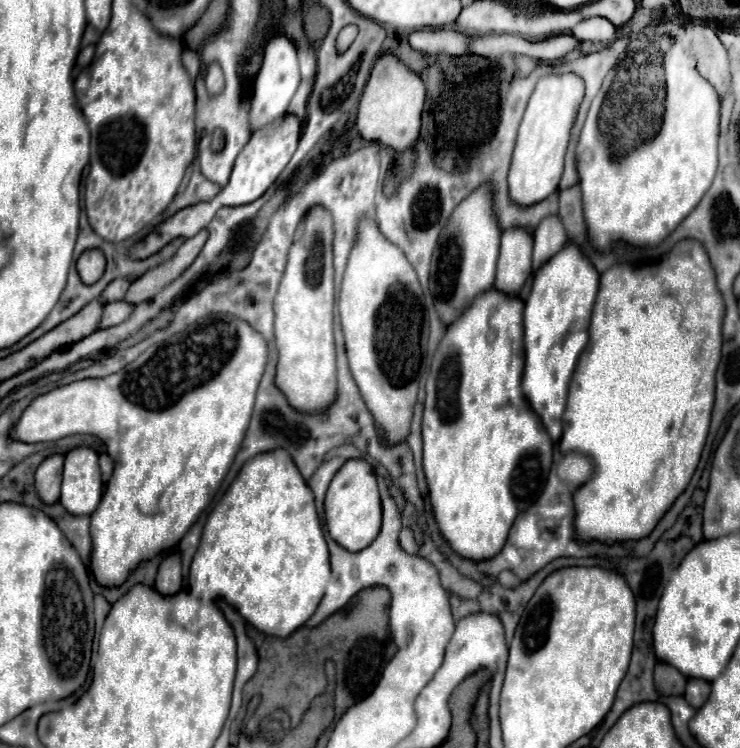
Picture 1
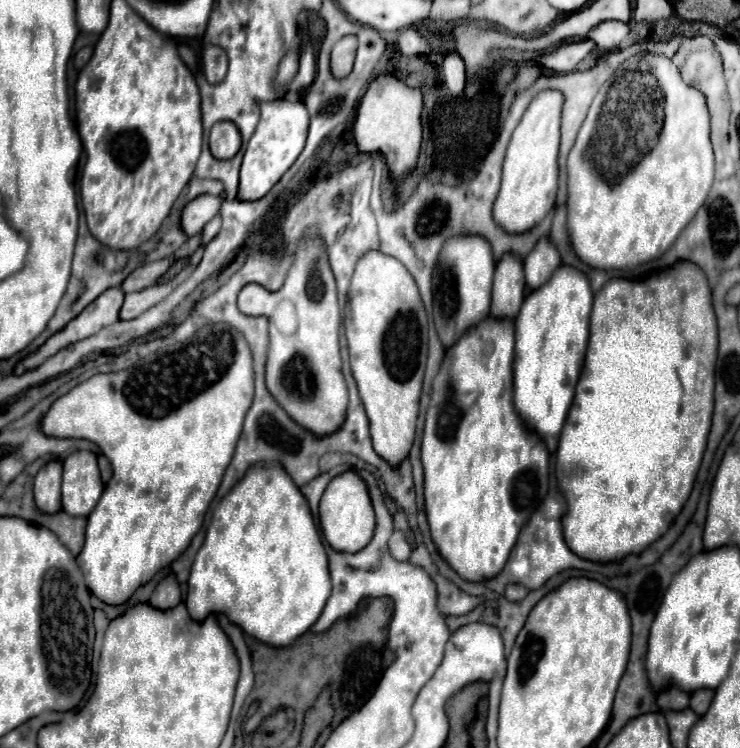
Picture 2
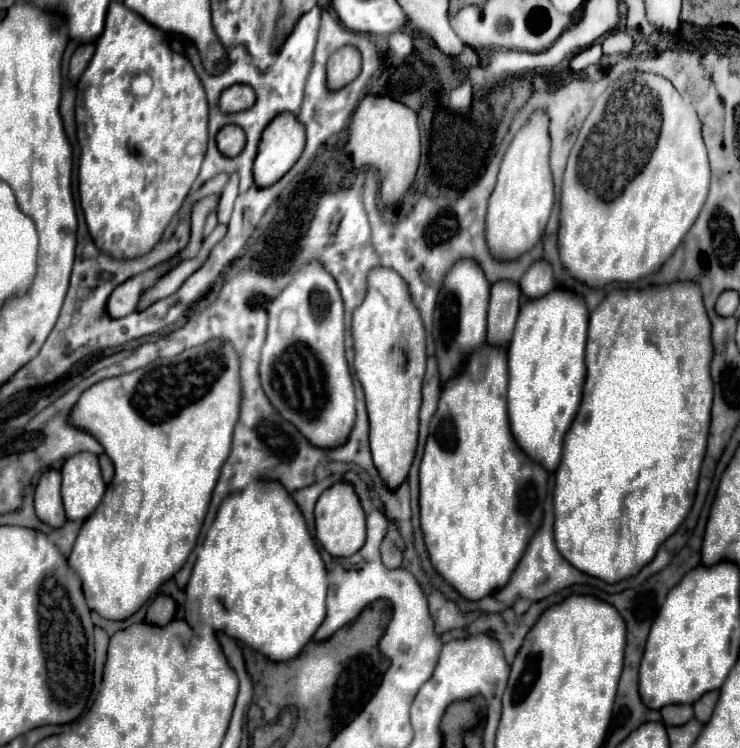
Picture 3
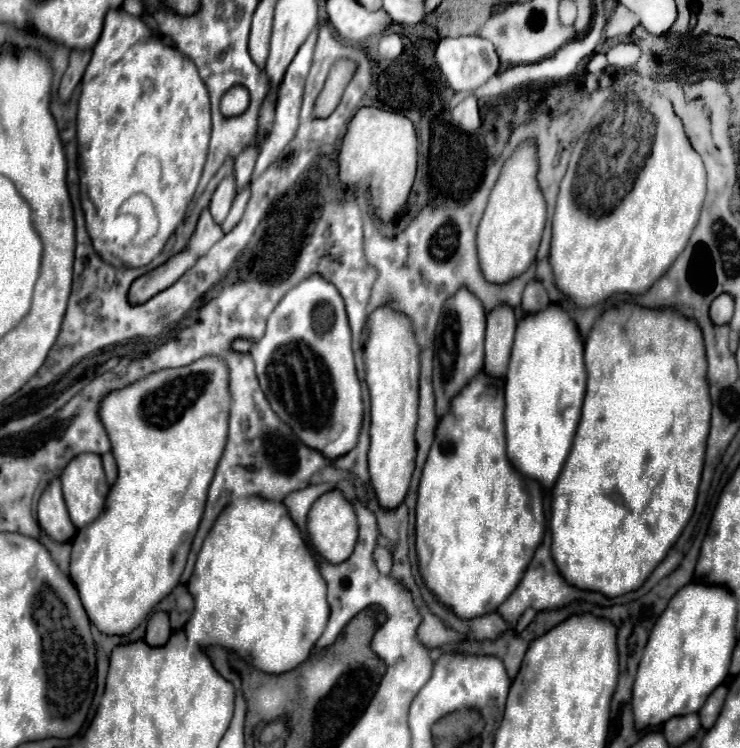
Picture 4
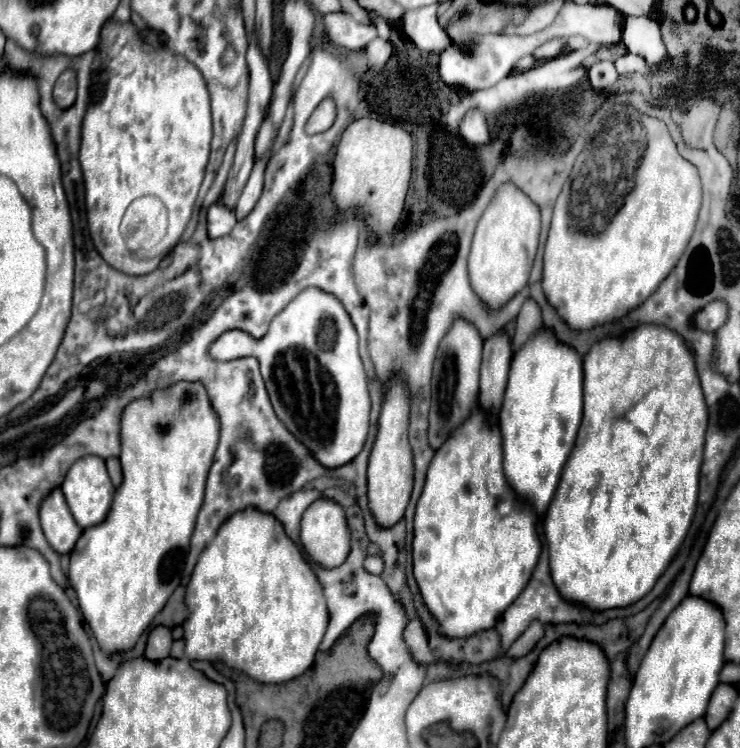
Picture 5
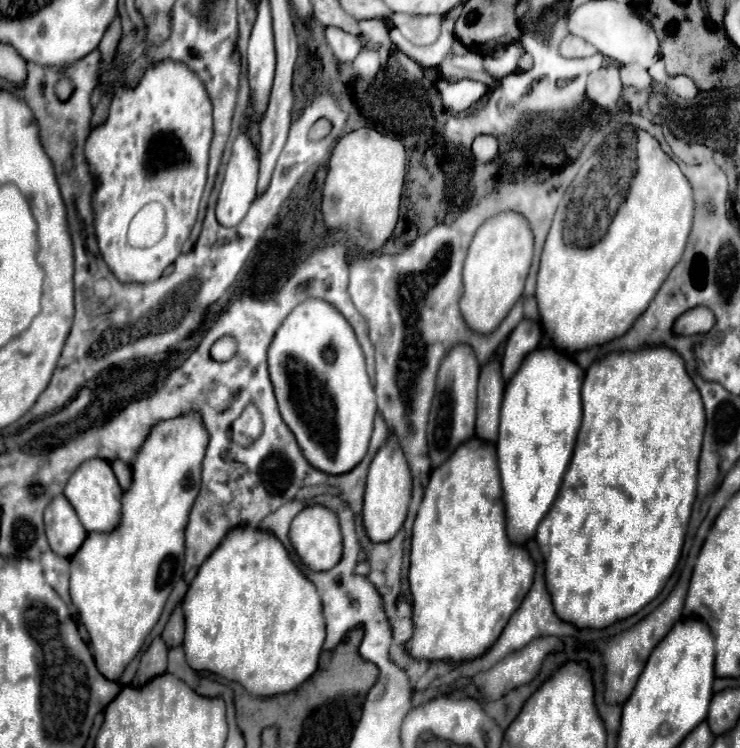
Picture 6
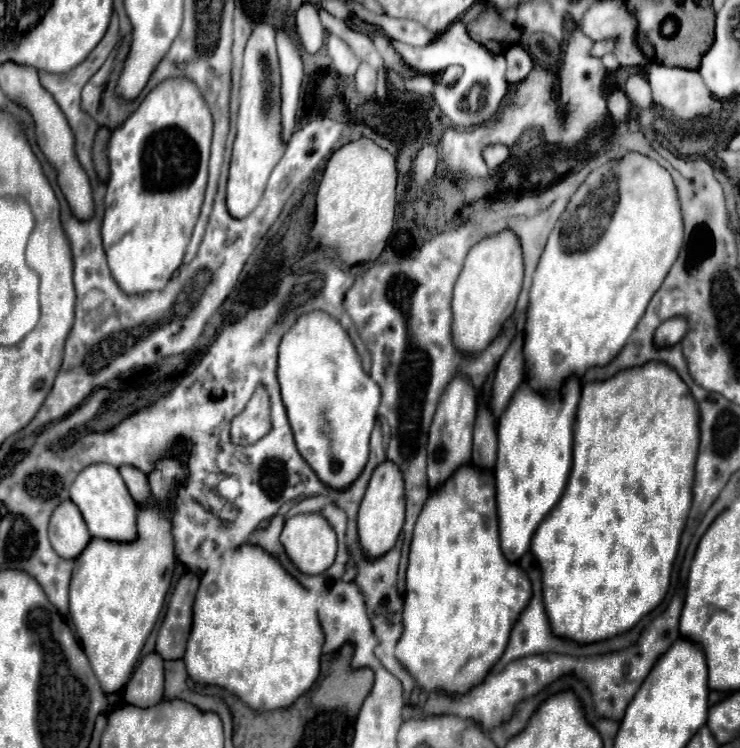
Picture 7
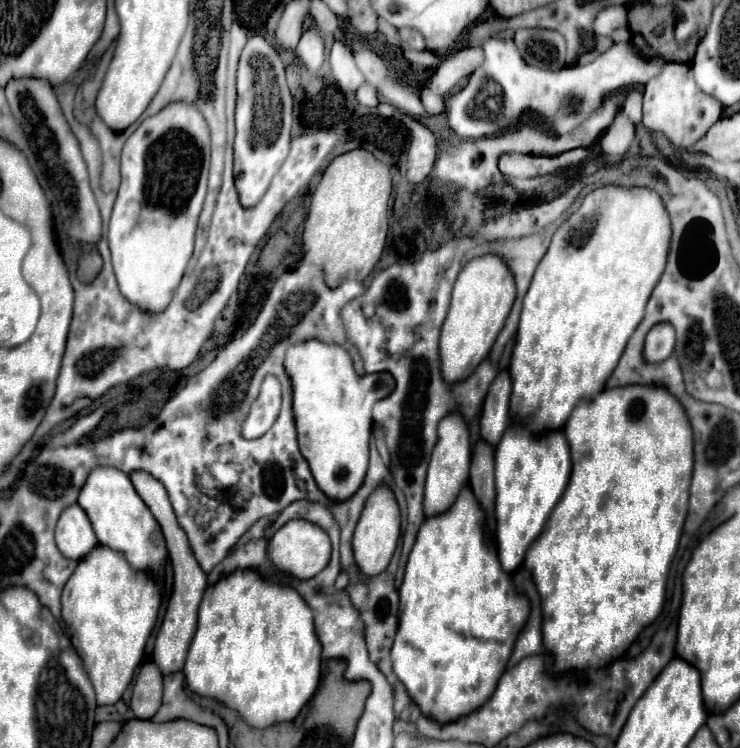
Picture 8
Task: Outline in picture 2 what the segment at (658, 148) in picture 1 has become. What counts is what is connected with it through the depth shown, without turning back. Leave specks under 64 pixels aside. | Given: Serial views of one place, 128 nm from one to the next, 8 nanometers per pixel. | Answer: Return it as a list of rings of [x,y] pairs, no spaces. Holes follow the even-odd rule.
[[[642,52],[642,54],[628,58],[604,82],[600,92],[594,96],[588,116],[578,132],[576,144],[568,156],[568,234],[570,234],[572,246],[578,254],[578,258],[594,268],[626,270],[626,268],[634,268],[638,264],[644,264],[648,260],[662,256],[676,242],[676,236],[680,236],[680,232],[688,226],[688,220],[692,220],[692,216],[696,216],[696,212],[700,210],[700,204],[704,204],[704,200],[710,192],[712,180],[714,180],[714,150],[712,150],[712,142],[710,142],[710,112],[708,112],[706,96],[698,88],[688,86],[682,80],[680,70],[672,64],[672,60],[668,56]]]

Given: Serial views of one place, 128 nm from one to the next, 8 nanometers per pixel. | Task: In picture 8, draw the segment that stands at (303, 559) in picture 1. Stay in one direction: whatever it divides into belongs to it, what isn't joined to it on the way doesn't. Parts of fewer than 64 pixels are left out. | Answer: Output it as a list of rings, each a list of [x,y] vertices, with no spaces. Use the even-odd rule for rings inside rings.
[[[254,568],[236,570],[232,576],[206,588],[198,608],[196,636],[188,652],[190,658],[184,664],[188,688],[200,696],[222,700],[228,708],[240,712],[252,728],[294,720],[320,682],[322,644],[314,632],[314,612],[294,588],[264,580]]]

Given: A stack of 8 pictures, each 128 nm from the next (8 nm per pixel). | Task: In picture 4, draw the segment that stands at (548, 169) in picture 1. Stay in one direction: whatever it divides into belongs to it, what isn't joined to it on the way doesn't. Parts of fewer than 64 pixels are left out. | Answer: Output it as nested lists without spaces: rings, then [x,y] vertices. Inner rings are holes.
[[[526,140],[506,160],[478,226],[478,256],[486,280],[500,284],[504,280],[512,280],[512,276],[520,276],[520,272],[526,272],[530,262],[536,258],[546,224],[546,200],[536,176],[538,144],[536,140]]]

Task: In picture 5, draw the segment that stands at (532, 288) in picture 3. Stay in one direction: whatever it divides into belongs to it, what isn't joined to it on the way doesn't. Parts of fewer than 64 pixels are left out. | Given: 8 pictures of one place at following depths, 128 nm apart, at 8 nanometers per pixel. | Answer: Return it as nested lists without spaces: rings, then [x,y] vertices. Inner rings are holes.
[[[528,298],[524,300],[524,306],[520,308],[520,314],[516,318],[516,332],[512,336],[512,350],[520,348],[528,336],[534,336],[542,328],[542,308],[536,300]]]

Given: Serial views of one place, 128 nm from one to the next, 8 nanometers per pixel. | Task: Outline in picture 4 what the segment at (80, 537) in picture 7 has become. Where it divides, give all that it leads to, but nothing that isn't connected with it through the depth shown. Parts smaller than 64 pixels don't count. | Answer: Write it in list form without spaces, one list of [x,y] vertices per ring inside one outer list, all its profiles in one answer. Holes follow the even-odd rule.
[[[58,478],[50,480],[38,500],[38,524],[56,542],[68,542],[76,534],[76,526],[68,520]]]

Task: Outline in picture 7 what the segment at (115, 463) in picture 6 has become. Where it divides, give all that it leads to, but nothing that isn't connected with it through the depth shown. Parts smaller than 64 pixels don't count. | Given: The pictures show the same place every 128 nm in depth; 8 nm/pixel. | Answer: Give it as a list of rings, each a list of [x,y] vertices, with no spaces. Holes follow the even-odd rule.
[[[120,466],[120,476],[130,492],[130,496],[136,502],[152,502],[150,500],[150,488],[148,488],[148,478],[144,472],[132,468],[132,466]]]

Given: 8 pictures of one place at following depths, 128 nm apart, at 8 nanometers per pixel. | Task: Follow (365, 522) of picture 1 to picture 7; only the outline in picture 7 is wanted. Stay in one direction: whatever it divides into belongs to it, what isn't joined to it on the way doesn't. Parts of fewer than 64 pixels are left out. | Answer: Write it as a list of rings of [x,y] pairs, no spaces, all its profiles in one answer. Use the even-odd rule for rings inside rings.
[[[316,512],[298,514],[298,516],[288,518],[284,524],[284,532],[280,536],[280,542],[284,544],[288,558],[296,564],[296,568],[304,574],[310,574],[310,576],[314,576],[316,572],[328,570],[336,560],[336,548],[338,548],[336,532],[330,526],[330,522],[326,522],[326,518]]]

